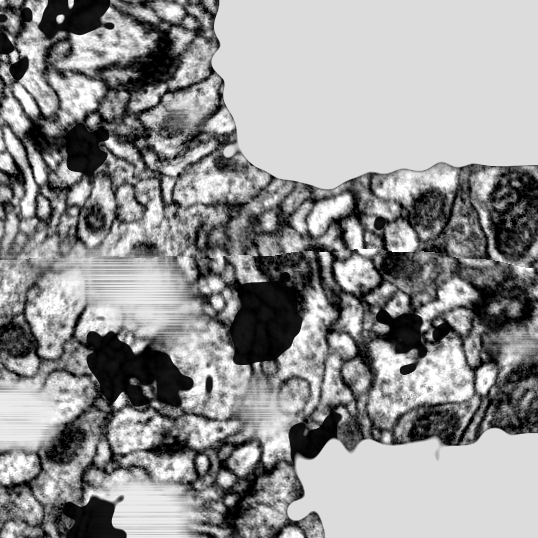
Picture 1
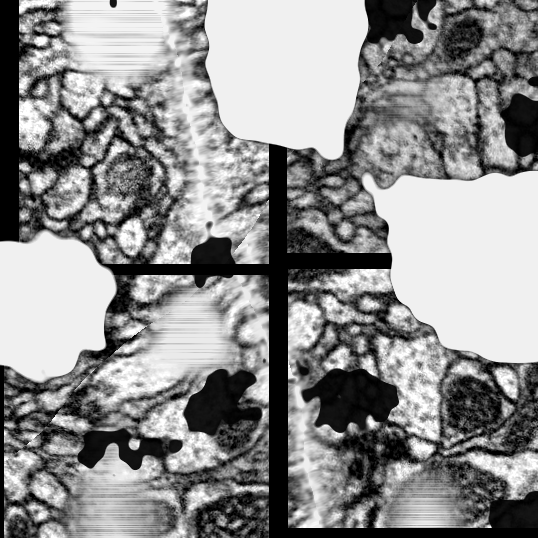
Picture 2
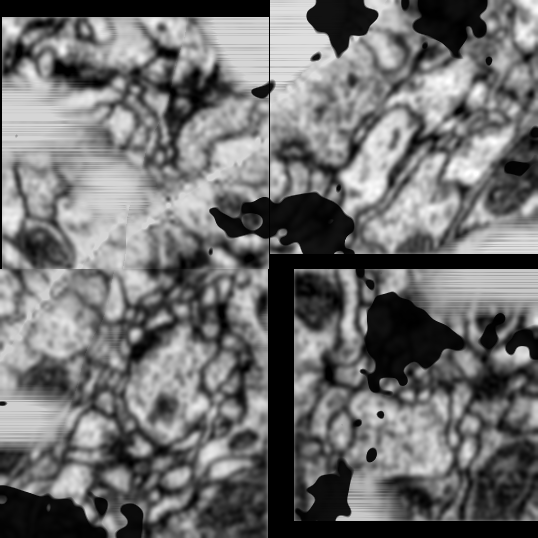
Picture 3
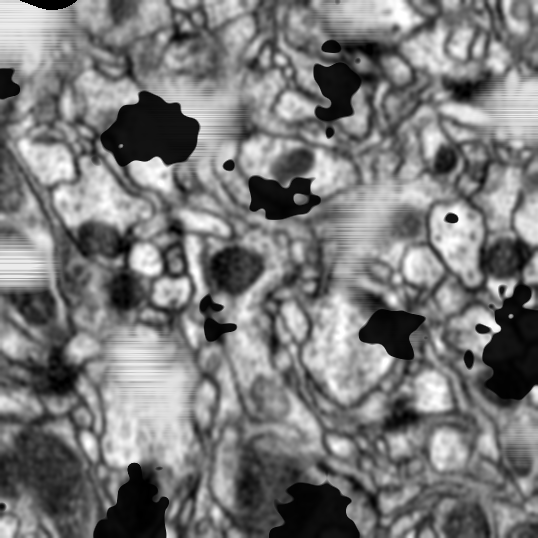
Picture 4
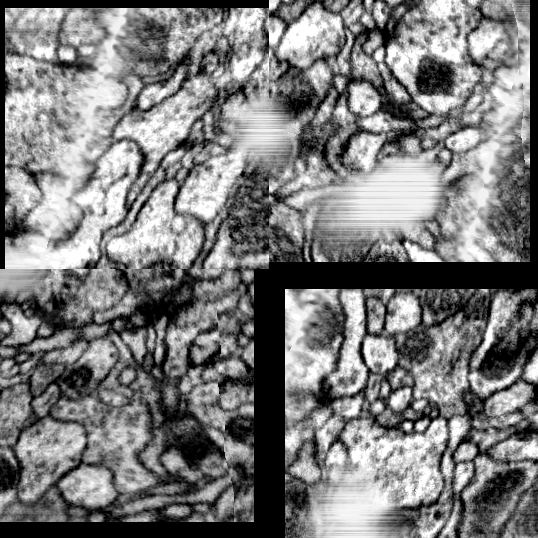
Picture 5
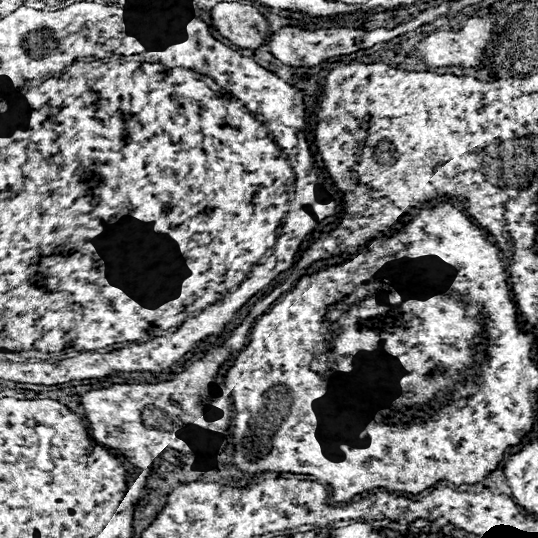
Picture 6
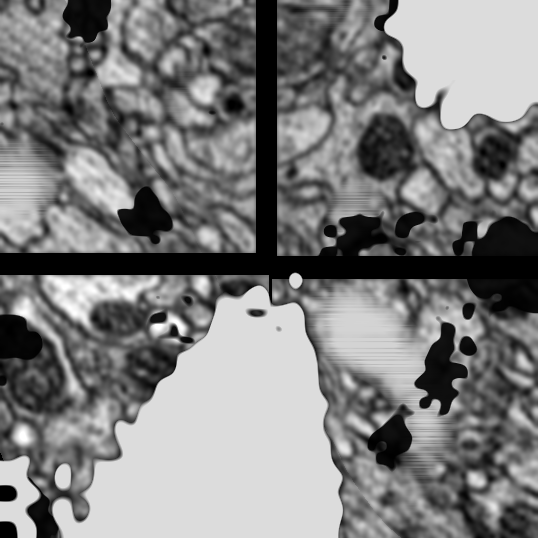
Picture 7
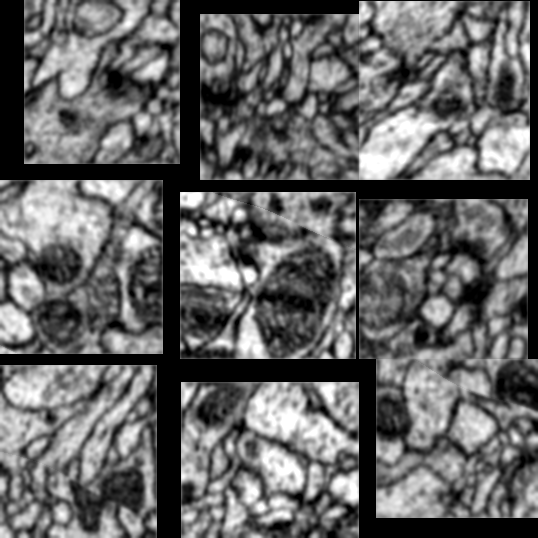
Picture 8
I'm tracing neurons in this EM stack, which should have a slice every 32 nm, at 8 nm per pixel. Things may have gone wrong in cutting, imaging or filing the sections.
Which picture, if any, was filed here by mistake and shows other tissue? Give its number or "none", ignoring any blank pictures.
6

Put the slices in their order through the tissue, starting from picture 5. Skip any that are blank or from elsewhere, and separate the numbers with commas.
5, 3, 4, 1, 2, 8, 7

